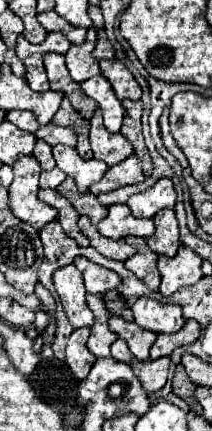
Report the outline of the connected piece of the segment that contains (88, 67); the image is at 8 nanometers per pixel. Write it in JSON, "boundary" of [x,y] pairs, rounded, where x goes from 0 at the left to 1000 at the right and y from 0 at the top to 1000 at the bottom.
{"boundary":[[[415,65],[415,88],[396,102],[340,102],[311,121],[311,153],[330,162],[330,176],[358,190],[396,190],[434,176],[472,172],[462,139],[434,135],[434,116],[453,107],[453,65]]]}

